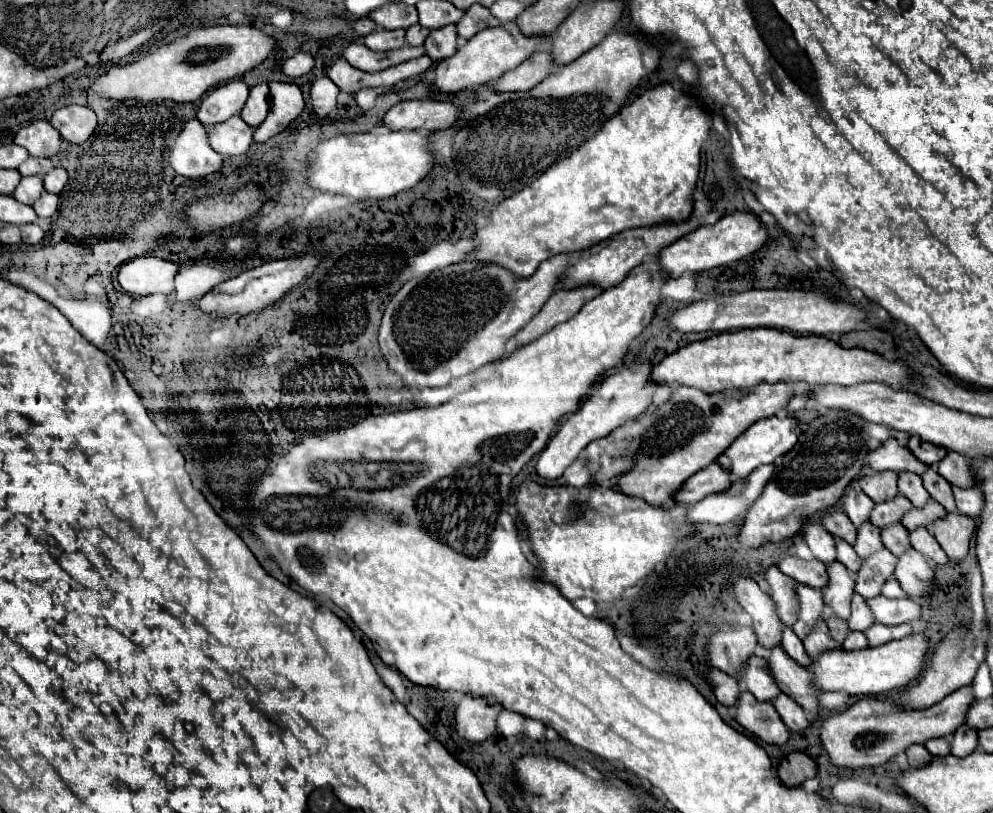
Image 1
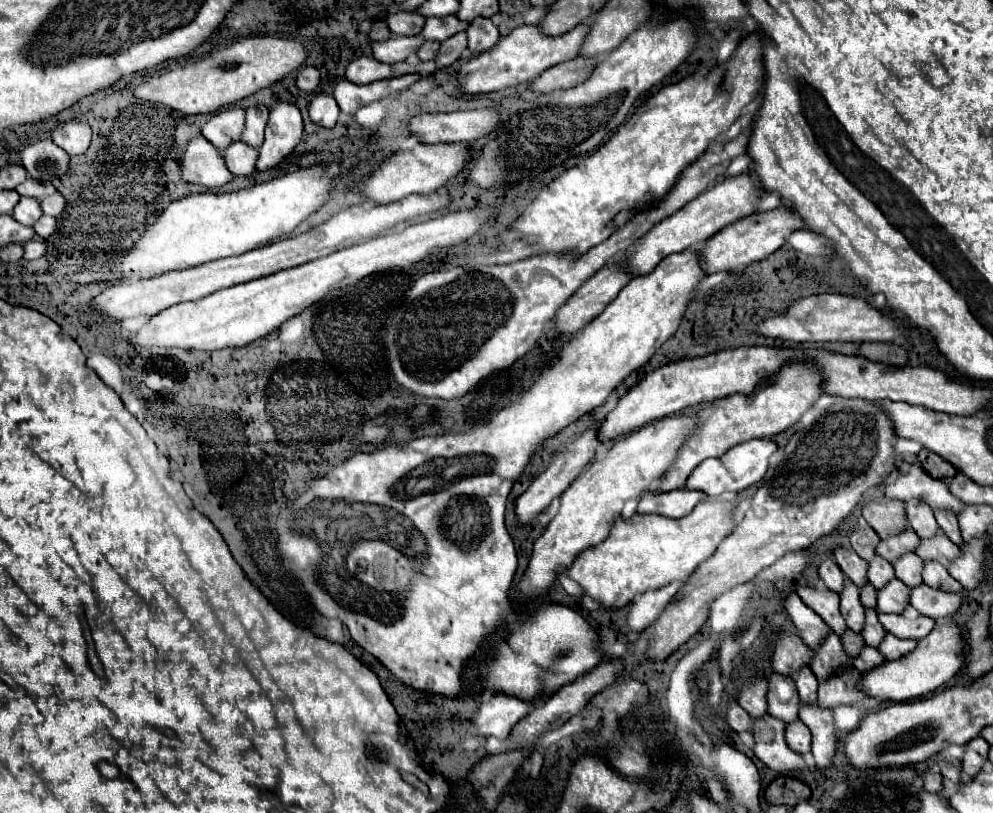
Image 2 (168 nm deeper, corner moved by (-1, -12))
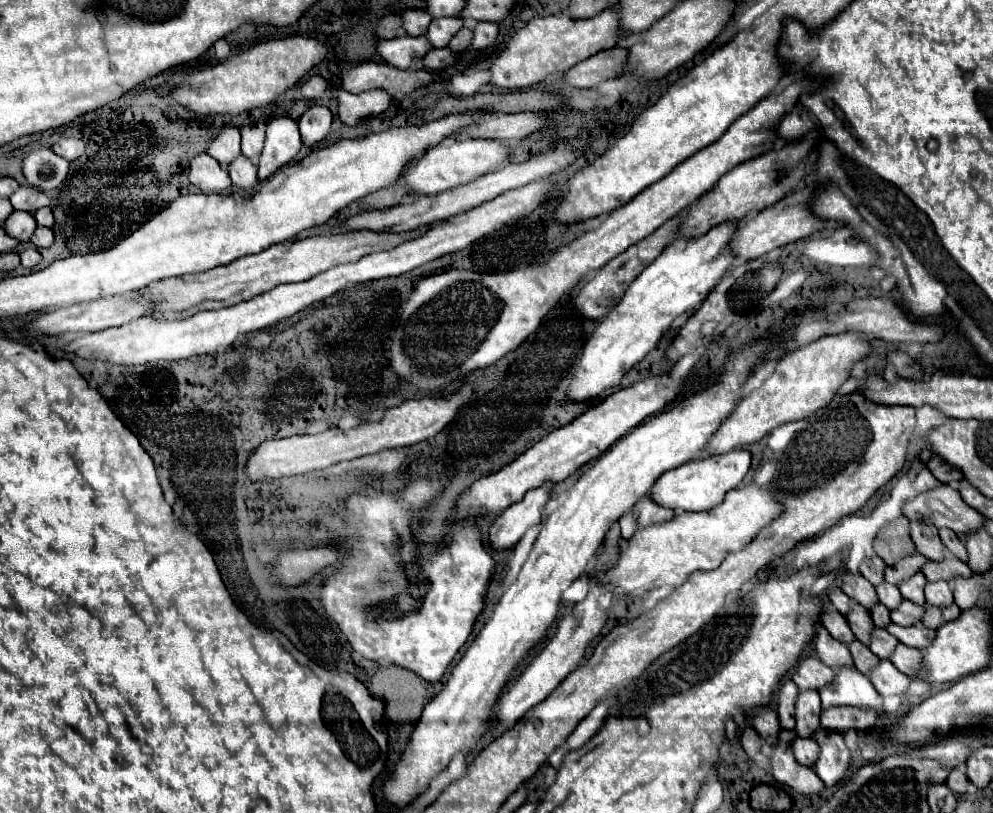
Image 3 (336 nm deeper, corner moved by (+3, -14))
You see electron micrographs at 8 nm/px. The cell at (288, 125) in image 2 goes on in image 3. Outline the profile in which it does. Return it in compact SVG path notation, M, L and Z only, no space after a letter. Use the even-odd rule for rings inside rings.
M275 116L267 122L265 146L259 158L259 180L269 178L281 166L291 162L301 148L297 122L289 116Z

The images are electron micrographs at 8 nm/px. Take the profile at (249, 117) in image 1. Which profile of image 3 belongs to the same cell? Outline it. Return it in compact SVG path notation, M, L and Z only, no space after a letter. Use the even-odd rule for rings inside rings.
M257 120L257 122L251 122L251 124L245 124L241 128L241 146L243 146L243 154L257 164L257 158L263 150L263 140L265 140L265 122L263 120Z

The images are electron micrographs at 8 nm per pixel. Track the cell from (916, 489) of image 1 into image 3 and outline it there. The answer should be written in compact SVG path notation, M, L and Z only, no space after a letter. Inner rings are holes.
M911 522L911 540L917 548L917 552L921 552L925 558L929 560L943 560L945 550L943 550L943 542L939 540L937 528L933 524L921 524Z

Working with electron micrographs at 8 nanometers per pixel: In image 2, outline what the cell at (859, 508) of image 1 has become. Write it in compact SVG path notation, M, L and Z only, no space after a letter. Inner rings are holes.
M859 524L853 532L851 532L851 548L865 560L871 562L875 558L875 548L879 544L877 534L873 534L873 528L869 528L867 524Z

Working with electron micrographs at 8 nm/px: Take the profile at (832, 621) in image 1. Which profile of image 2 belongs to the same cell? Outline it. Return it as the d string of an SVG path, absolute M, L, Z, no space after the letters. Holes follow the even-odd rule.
M847 630L847 634L841 638L843 646L845 646L845 652L849 654L849 658L857 658L857 654L865 648L865 640L861 634L853 632L853 630Z

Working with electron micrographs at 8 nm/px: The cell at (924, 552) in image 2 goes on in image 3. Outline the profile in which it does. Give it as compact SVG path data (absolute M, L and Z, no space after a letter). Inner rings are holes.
M947 556L941 562L927 560L921 572L927 576L927 580L947 580L947 582L955 576L971 576L971 568L965 562L957 560L955 556Z

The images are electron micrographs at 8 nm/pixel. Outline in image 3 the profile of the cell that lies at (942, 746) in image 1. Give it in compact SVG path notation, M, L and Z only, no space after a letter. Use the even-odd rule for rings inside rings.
M953 768L953 772L949 774L949 778L947 778L947 786L955 792L955 794L965 794L967 792L967 782L969 782L969 778L963 774L963 772L959 772L957 768Z

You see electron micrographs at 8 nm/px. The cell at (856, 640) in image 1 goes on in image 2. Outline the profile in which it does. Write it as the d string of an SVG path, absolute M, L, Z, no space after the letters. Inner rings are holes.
M867 646L867 648L853 660L853 666L855 666L861 674L865 674L865 672L881 666L883 662L885 662L883 654L881 654L877 648L869 648L869 646Z

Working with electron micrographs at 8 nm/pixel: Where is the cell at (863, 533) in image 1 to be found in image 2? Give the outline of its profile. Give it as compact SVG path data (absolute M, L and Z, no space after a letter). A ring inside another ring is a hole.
M881 556L873 558L873 562L869 564L869 582L871 582L877 590L881 590L881 588L885 588L885 584L889 584L893 578L895 578L893 566L891 566L889 562L885 562Z

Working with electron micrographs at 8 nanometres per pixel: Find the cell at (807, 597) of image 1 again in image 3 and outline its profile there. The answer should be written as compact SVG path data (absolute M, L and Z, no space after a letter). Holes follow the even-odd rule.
M841 666L835 672L837 674L833 682L819 688L823 708L829 708L831 704L849 704L859 708L881 710L881 696L865 674L857 672L857 668L851 666Z

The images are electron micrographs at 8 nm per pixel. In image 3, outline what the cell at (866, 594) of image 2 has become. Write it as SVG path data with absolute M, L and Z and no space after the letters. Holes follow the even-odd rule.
M875 604L873 608L869 608L869 614L871 614L875 626L885 628L885 626L891 622L891 618L889 618L889 610L887 610L883 604Z

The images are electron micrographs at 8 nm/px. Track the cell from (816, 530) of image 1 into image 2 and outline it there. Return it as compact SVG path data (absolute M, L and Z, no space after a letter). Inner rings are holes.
M827 560L825 564L819 566L819 576L821 576L821 580L825 582L825 586L827 586L829 590L841 594L845 578L843 578L843 572L839 570L839 566L835 566L833 560Z

